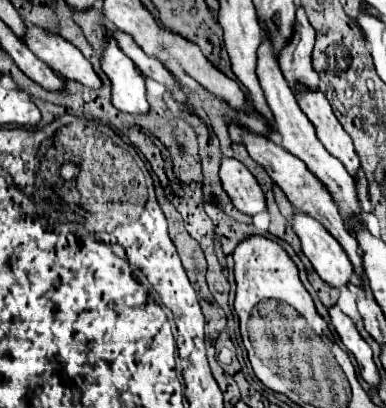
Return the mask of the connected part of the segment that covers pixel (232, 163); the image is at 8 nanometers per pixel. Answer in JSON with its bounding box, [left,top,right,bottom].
[220,156,266,216]

